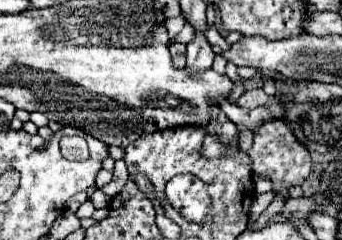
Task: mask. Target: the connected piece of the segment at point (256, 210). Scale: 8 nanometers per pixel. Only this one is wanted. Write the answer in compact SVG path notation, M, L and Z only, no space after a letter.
M274 192L256 194L254 196L254 202L252 202L252 210L250 210L250 220L256 220L268 208L268 204L272 202L272 198L274 198Z

